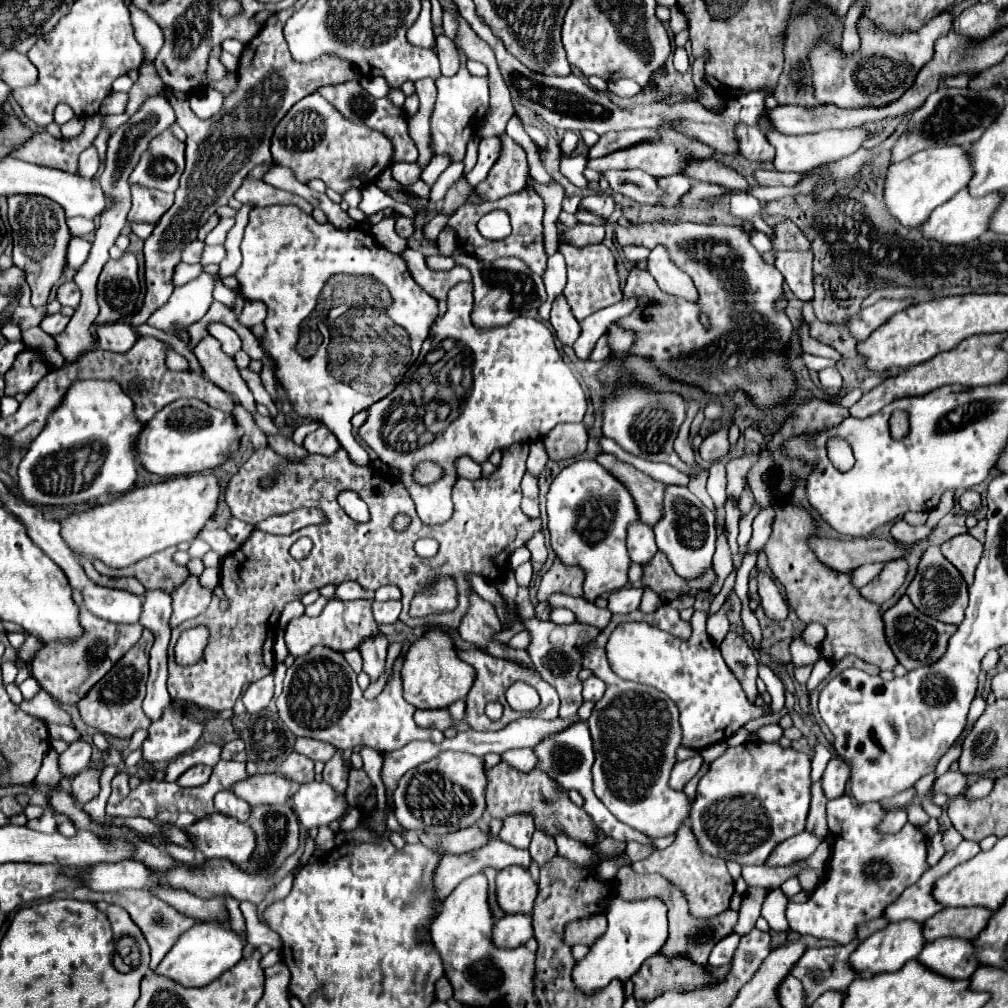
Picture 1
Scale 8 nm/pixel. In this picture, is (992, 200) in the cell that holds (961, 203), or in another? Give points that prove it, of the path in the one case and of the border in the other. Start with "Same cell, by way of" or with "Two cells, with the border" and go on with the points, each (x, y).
Same cell, by way of (976, 202)

